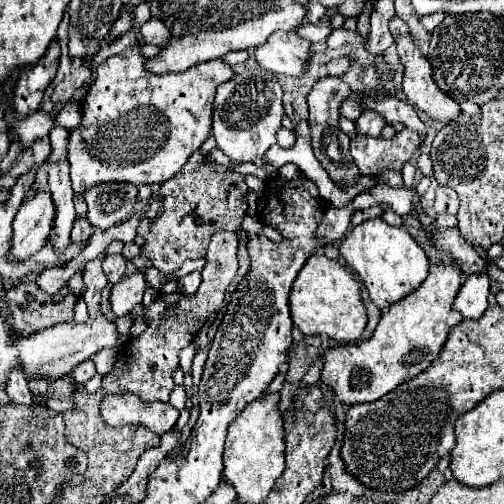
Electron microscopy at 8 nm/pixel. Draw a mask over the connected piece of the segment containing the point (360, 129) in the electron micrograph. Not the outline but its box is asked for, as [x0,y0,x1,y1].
[355,112,385,136]

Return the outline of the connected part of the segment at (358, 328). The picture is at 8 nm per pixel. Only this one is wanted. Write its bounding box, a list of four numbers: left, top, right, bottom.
[289,254,367,342]

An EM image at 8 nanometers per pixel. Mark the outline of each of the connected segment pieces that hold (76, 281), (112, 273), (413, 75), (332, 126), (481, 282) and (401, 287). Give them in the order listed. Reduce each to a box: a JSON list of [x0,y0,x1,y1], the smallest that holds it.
[[53,274,85,302],[103,254,127,284],[389,18,461,122],[307,76,361,188],[453,272,489,320],[339,218,429,310]]

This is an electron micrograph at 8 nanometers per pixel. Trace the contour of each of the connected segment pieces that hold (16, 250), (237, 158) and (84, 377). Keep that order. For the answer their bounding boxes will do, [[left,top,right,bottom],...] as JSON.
[[7,190,55,264],[211,66,283,162],[73,360,95,384]]

